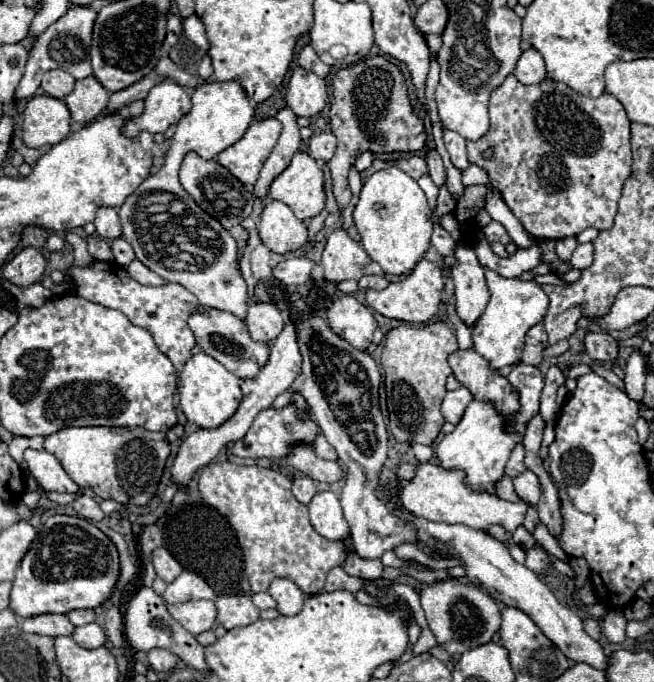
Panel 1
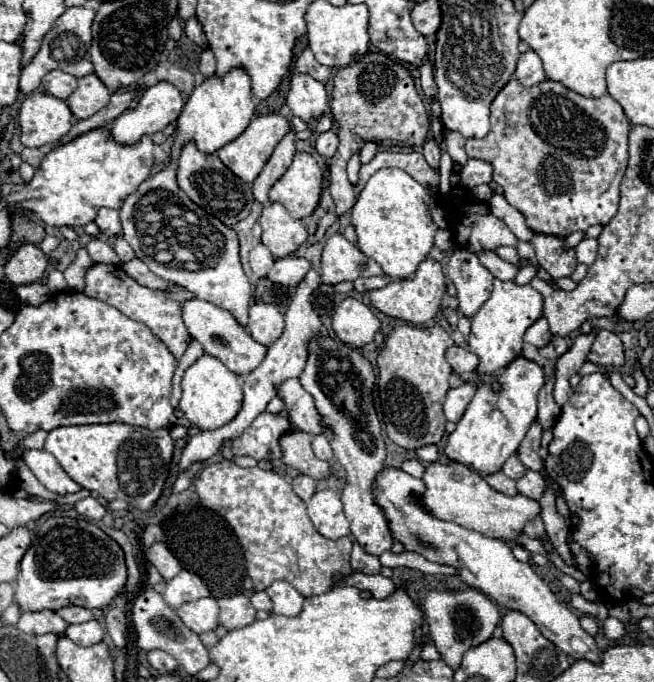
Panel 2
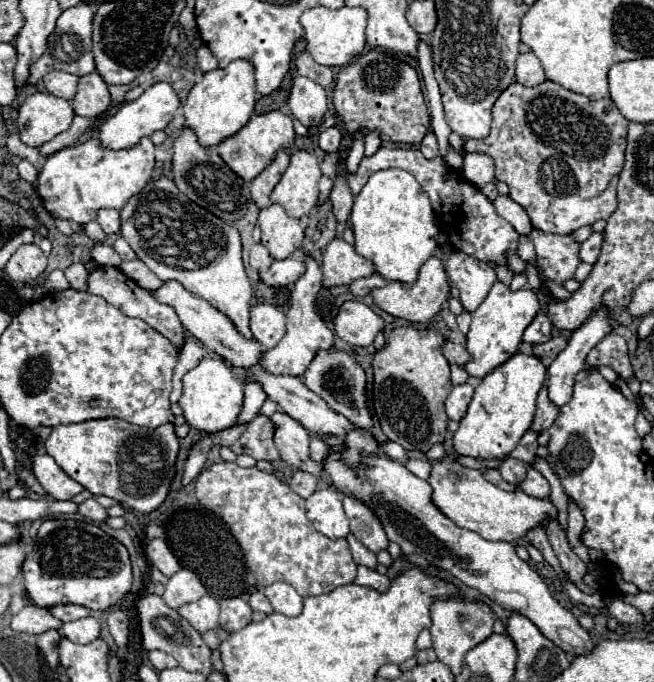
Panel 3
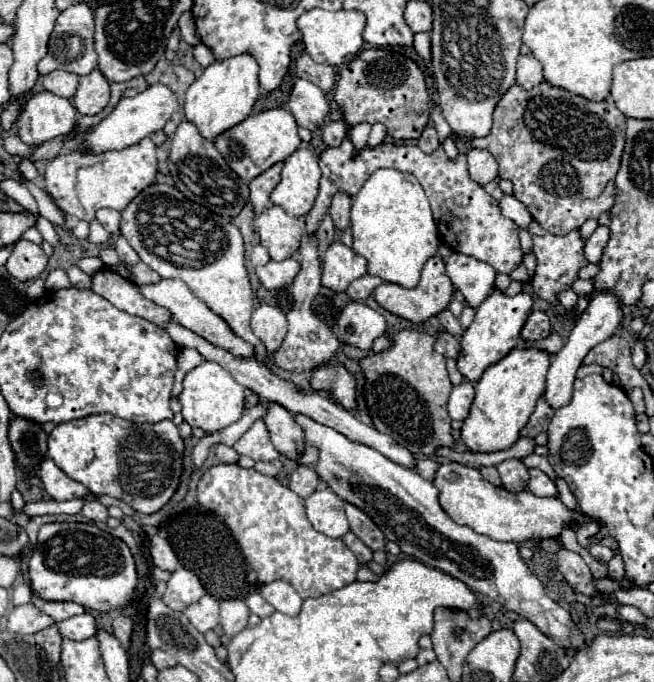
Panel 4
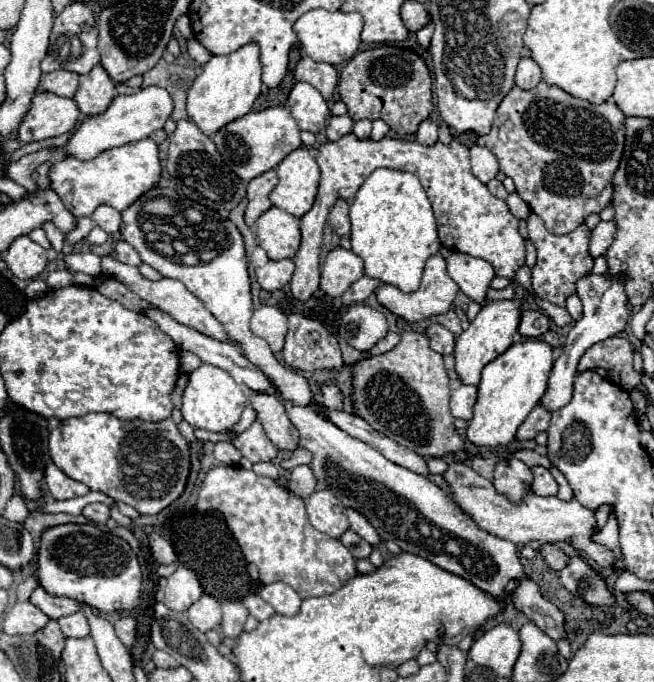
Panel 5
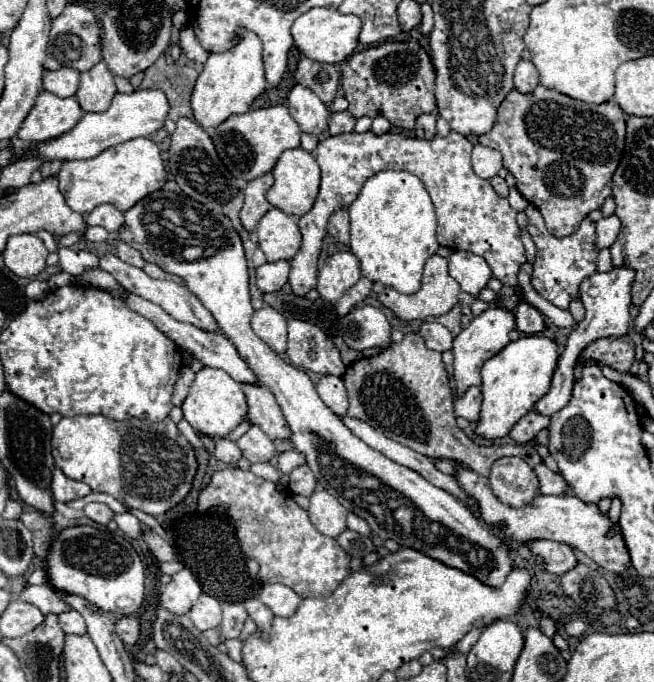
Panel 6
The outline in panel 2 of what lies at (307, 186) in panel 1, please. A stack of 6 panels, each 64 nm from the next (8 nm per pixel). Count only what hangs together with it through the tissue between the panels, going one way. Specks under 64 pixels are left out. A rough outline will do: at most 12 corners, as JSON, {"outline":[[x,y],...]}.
{"outline":[[298,152],[270,200],[294,218],[318,208],[322,168]]}

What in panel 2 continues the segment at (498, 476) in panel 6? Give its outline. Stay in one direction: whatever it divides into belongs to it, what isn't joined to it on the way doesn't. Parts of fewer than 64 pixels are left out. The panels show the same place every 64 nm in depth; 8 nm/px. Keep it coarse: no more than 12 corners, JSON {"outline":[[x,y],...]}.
{"outline":[[516,454],[506,460],[502,472],[518,480],[526,472]]}

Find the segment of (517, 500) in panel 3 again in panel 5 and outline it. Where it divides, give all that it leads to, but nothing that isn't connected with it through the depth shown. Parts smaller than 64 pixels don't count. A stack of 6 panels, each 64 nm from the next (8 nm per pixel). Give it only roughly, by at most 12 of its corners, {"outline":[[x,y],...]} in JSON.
{"outline":[[462,462],[442,476],[452,502],[496,538],[524,546],[572,540],[600,566],[594,512],[576,500],[520,504]]}

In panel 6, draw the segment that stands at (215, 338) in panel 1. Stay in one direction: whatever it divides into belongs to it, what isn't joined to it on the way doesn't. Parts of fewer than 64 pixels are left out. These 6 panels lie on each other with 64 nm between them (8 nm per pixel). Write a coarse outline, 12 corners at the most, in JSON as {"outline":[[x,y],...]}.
{"outline":[[114,254],[100,268],[172,318],[218,332],[214,316],[186,286],[154,280]]}

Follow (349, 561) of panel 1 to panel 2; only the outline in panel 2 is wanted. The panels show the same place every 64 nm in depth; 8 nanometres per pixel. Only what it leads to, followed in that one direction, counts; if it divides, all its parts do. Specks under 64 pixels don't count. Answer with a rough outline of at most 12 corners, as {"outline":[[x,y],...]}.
{"outline":[[356,542],[350,566],[354,572],[380,574],[380,560]]}

